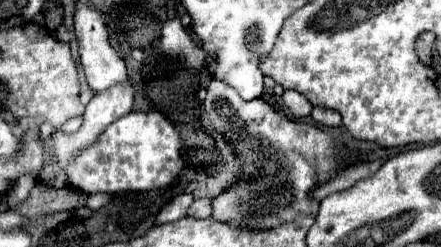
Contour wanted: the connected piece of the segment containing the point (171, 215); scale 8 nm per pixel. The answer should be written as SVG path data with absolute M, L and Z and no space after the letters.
M180 194L180 196L176 196L172 202L168 202L168 204L162 208L162 212L158 214L154 226L162 226L162 224L176 222L176 220L184 218L184 216L186 216L186 210L188 210L188 206L190 206L192 202L194 202L192 194Z

